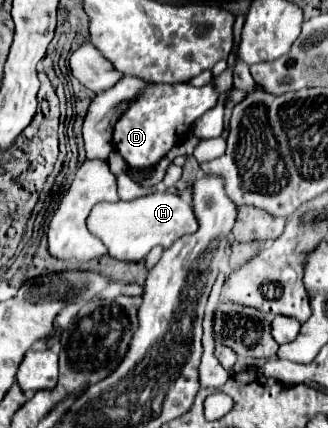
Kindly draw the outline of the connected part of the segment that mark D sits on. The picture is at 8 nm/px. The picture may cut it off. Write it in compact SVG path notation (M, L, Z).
M150 83L150 89L142 89L142 97L128 105L128 111L114 125L114 145L116 151L126 159L132 169L144 171L154 167L176 143L178 133L190 133L194 121L202 117L206 111L216 107L220 99L220 91L214 83L204 87L194 87L190 83L178 85L158 85Z

